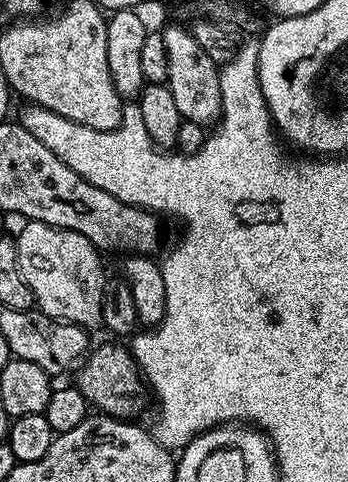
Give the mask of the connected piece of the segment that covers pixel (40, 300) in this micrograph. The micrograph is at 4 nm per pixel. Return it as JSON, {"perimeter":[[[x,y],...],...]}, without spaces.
{"perimeter":[[[40,221],[24,224],[18,235],[17,271],[31,289],[36,310],[65,323],[93,329],[101,323],[101,259],[98,248],[78,231],[66,231],[64,227],[52,227]]]}

